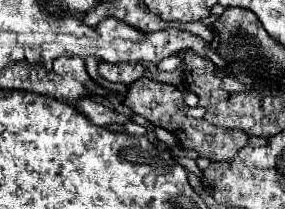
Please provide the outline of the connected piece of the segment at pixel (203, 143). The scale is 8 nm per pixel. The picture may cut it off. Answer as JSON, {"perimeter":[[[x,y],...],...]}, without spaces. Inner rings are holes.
{"perimeter":[[[140,78],[128,88],[124,104],[128,104],[136,114],[144,116],[148,122],[162,126],[162,128],[170,130],[172,134],[176,134],[176,138],[180,140],[182,146],[196,150],[198,156],[208,158],[210,162],[232,160],[236,156],[236,152],[240,148],[244,148],[248,142],[248,134],[244,134],[242,130],[226,130],[226,128],[218,128],[206,120],[188,118],[184,114],[184,108],[186,108],[184,94],[172,84],[162,84],[158,80],[150,80],[150,78]]]}

